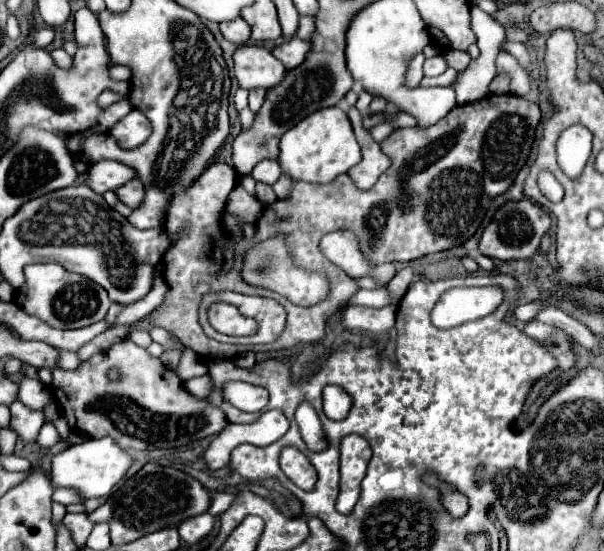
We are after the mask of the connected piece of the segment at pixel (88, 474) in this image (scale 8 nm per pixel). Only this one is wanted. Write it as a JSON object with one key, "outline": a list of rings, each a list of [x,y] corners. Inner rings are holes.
{"outline":[[[111,438],[85,440],[81,444],[69,446],[63,452],[53,456],[51,462],[51,484],[55,488],[71,488],[77,490],[81,498],[101,498],[109,496],[111,488],[123,478],[127,468],[131,466],[131,456],[115,446]]]}

